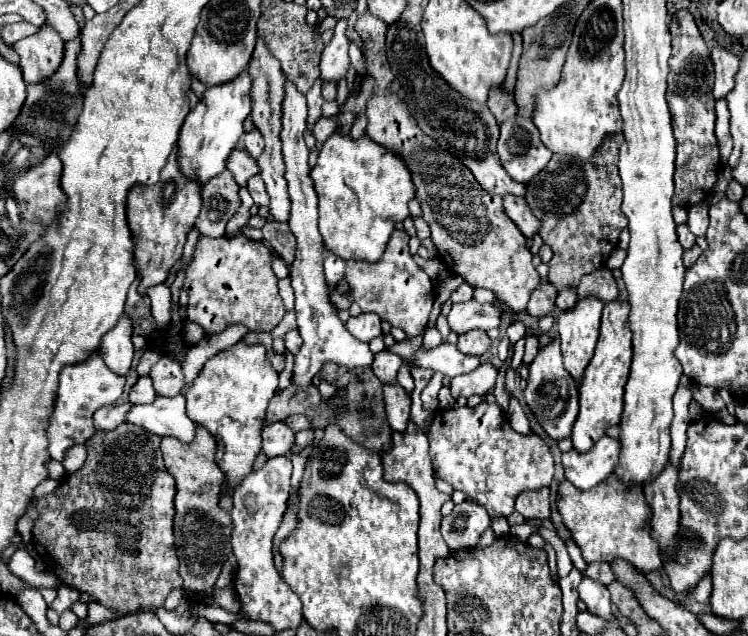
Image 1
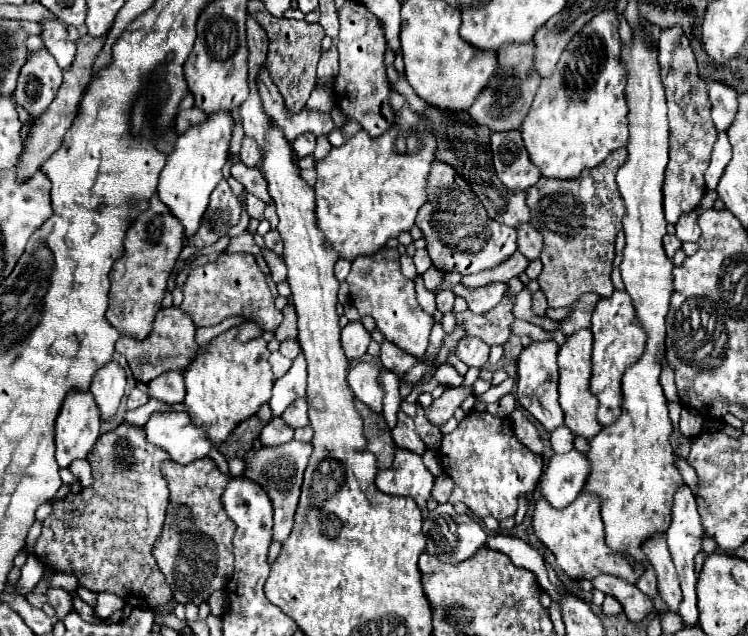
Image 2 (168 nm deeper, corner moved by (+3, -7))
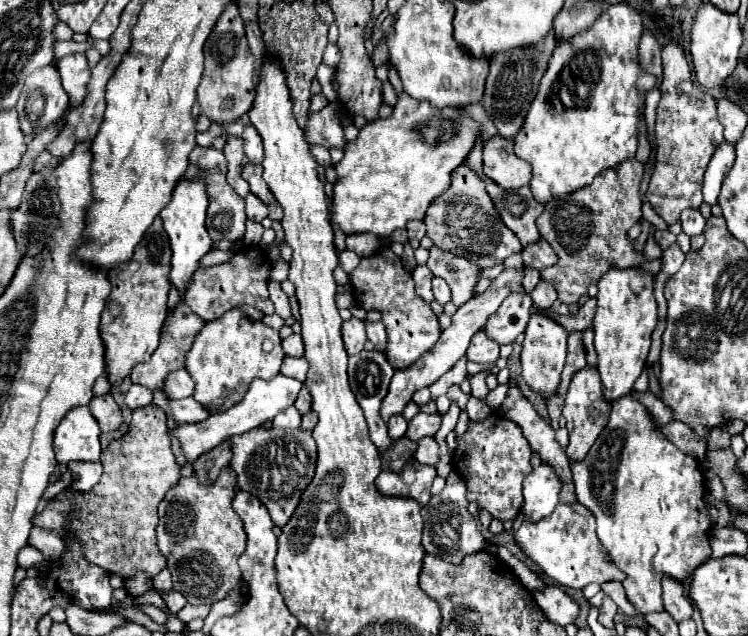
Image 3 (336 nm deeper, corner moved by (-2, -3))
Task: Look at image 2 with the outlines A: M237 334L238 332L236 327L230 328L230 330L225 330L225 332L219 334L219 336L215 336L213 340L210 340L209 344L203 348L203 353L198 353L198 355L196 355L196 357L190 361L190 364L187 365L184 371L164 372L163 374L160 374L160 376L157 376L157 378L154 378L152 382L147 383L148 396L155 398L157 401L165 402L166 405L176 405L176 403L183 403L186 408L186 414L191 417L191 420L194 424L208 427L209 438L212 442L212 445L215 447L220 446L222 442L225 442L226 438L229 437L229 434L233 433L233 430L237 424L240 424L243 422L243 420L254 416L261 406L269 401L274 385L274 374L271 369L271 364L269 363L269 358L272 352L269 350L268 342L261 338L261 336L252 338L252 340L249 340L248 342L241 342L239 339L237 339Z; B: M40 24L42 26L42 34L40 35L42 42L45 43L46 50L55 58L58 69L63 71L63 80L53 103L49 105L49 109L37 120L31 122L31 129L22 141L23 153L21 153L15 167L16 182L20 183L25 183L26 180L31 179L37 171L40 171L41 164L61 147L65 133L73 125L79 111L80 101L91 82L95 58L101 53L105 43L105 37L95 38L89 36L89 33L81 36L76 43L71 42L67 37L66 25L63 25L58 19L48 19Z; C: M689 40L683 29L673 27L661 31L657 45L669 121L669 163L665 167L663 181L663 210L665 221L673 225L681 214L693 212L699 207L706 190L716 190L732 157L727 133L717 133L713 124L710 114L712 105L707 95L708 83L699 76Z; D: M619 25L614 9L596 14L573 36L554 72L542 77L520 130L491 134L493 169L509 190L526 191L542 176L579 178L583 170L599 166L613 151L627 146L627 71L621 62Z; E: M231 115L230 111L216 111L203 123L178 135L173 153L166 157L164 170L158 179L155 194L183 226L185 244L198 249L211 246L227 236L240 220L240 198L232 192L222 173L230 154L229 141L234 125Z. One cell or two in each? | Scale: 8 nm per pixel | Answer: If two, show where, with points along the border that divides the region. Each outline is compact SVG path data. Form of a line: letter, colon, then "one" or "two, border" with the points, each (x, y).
A: two, border (184, 371), (185, 394), (182, 402)
B: two, border (76, 43), (74, 60), (63, 71)
C: two, border (718, 133), (703, 174), (706, 189)
D: two, border (520, 130), (528, 158), (538, 169), (541, 176)
E: two, border (222, 178), (209, 195), (209, 201), (200, 219), (198, 229), (185, 242)

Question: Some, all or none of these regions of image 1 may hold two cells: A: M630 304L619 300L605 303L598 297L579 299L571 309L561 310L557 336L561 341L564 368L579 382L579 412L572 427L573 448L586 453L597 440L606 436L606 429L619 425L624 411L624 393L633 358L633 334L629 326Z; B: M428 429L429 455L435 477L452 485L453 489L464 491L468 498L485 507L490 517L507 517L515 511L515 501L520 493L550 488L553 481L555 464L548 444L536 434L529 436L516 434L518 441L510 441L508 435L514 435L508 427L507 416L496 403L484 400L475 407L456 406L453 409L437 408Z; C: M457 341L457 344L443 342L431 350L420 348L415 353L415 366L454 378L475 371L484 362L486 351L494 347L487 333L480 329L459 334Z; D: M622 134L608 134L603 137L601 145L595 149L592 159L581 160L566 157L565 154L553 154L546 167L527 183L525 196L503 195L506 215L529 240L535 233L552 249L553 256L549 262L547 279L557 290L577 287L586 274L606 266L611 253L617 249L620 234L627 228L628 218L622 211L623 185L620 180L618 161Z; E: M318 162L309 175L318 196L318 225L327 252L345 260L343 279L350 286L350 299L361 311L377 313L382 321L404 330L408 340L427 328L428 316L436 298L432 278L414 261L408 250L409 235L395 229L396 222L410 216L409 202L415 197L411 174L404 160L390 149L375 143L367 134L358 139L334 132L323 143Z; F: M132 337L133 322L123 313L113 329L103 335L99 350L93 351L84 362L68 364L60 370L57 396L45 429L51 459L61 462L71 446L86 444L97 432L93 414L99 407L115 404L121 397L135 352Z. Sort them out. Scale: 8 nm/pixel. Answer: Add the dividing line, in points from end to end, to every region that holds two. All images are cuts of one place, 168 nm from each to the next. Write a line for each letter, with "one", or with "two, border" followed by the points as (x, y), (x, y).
A: two, border (605, 303), (601, 311), (598, 338), (593, 355), (581, 374), (580, 382)
B: one
C: two, border (457, 344), (456, 346), (462, 352), (479, 354), (484, 357)
D: two, border (525, 196), (528, 208), (538, 220), (539, 232)
E: two, border (395, 230), (389, 235), (385, 249), (379, 258), (374, 261), (345, 260)
F: two, border (99, 350), (100, 357), (107, 365), (118, 374), (125, 376)

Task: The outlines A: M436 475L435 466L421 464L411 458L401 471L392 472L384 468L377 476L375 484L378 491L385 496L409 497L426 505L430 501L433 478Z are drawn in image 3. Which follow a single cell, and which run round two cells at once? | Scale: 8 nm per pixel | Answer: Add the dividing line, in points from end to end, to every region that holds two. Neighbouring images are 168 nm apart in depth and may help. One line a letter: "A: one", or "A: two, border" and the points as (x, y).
A: one

